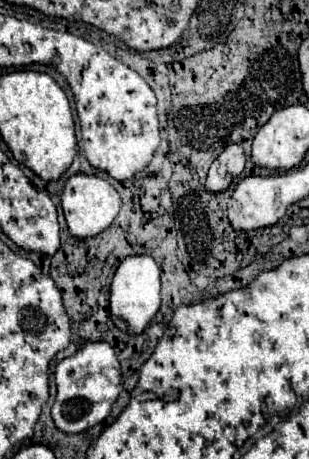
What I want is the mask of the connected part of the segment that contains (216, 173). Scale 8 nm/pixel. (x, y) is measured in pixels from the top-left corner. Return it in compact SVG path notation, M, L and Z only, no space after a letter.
M229 144L211 164L205 188L215 194L227 190L229 184L243 172L243 168L245 168L243 148L239 144Z

